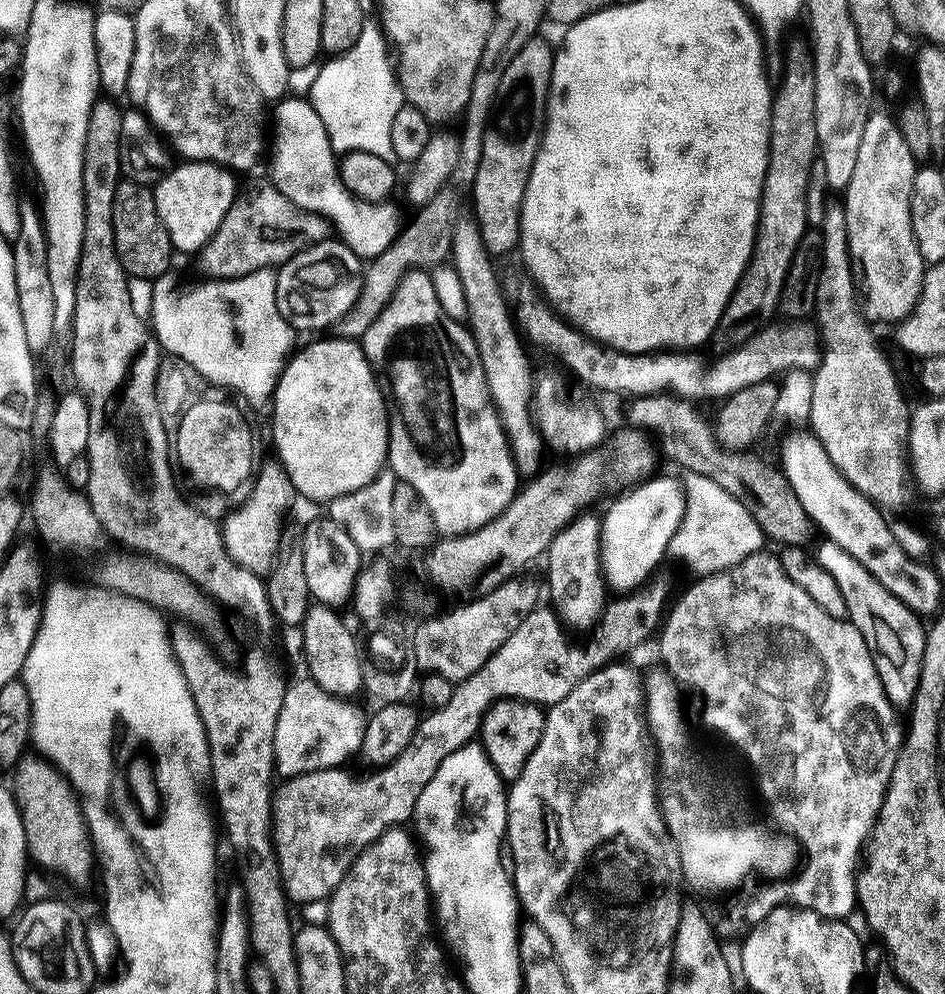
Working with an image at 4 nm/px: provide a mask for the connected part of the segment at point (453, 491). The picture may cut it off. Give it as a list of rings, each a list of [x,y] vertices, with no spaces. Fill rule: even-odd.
[[[413,270],[404,276],[398,290],[394,292],[394,298],[390,298],[386,310],[382,310],[382,314],[378,314],[374,326],[370,326],[370,330],[366,330],[366,334],[362,338],[362,347],[365,358],[372,365],[372,370],[376,374],[380,391],[384,393],[384,402],[388,406],[387,463],[390,465],[391,471],[395,472],[403,483],[414,486],[414,490],[418,490],[422,502],[426,502],[426,506],[434,518],[437,533],[451,538],[453,536],[464,536],[468,532],[476,532],[482,526],[486,526],[486,522],[493,520],[509,504],[518,491],[516,461],[512,459],[508,436],[497,408],[492,403],[486,374],[483,373],[482,362],[479,360],[478,350],[476,349],[475,338],[461,321],[450,318],[450,314],[446,314],[446,310],[442,310],[442,302],[438,302],[438,294],[434,294],[432,278],[427,271]]]

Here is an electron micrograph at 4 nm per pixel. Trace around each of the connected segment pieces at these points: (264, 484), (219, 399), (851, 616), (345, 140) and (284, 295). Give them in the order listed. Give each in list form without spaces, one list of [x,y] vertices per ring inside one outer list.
[[[278,462],[271,463],[264,464],[261,468],[259,465],[251,485],[252,493],[245,498],[244,505],[234,509],[222,520],[224,545],[228,553],[244,568],[257,574],[266,574],[272,569],[272,558],[278,550],[282,525],[285,523],[284,515],[292,504],[292,496],[294,497],[294,489],[284,467]]]
[[[223,395],[192,400],[182,422],[176,422],[170,429],[170,456],[175,467],[184,471],[184,480],[190,487],[236,492],[249,483],[254,472],[252,428],[234,405],[223,400]]]
[[[829,539],[823,543],[817,546],[814,560],[822,570],[826,570],[826,574],[830,574],[830,578],[834,578],[834,582],[838,582],[842,598],[846,598],[847,621],[855,626],[858,634],[862,634],[872,655],[874,670],[878,670],[886,698],[897,710],[911,709],[924,661],[926,628],[920,625],[921,617],[912,613],[898,598],[894,598],[860,562],[850,558],[846,550]]]
[[[365,26],[354,46],[322,64],[312,84],[310,101],[326,128],[333,151],[336,154],[378,154],[378,158],[395,161],[392,145],[394,114],[405,107],[406,101],[403,92],[394,86],[394,64],[383,31],[379,27]]]
[[[329,238],[302,250],[285,264],[279,265],[276,272],[276,305],[282,318],[294,330],[300,331],[301,328],[304,332],[312,332],[315,328],[331,329],[337,320],[341,320],[351,311],[356,305],[357,298],[360,297],[360,287],[364,281],[361,268],[361,257],[354,255],[352,249],[347,248],[339,239]]]

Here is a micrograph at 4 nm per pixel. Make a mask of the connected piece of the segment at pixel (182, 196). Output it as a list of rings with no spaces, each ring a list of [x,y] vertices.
[[[207,160],[178,164],[165,172],[160,183],[155,185],[156,209],[162,226],[166,226],[170,234],[173,249],[177,253],[196,254],[216,233],[218,226],[222,226],[226,210],[230,210],[230,206],[236,200],[238,187],[236,188],[235,178],[237,177],[223,164],[213,164]]]

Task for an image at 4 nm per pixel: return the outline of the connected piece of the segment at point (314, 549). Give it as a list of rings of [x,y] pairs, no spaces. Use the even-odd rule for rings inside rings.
[[[327,518],[310,521],[303,525],[302,531],[302,559],[309,597],[320,606],[337,606],[347,599],[349,601],[362,567],[362,553],[358,546],[354,546],[354,538],[350,538],[338,522]]]

